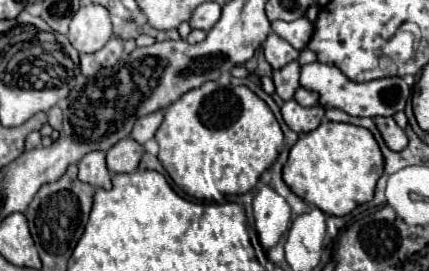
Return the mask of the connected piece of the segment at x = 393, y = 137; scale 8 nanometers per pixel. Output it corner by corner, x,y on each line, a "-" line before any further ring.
377,116
377,118
375,118
375,124
377,124
377,128
379,128
379,132
381,132
383,140
385,140
385,144
387,144
391,150
399,152
399,150
403,150
403,148
407,146
407,136
405,136
405,132
395,124
393,118

